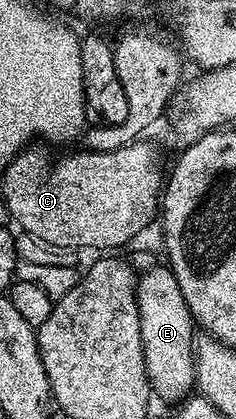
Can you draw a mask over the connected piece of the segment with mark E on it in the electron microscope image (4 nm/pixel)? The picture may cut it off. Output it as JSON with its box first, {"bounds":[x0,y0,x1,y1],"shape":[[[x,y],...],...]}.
{"bounds":[136,264,197,399],"shape":[[[165,264],[146,269],[138,277],[136,292],[145,370],[149,374],[152,393],[161,398],[184,399],[194,389],[197,378],[193,334],[195,323],[183,300],[183,292],[179,292],[173,271]]]}

